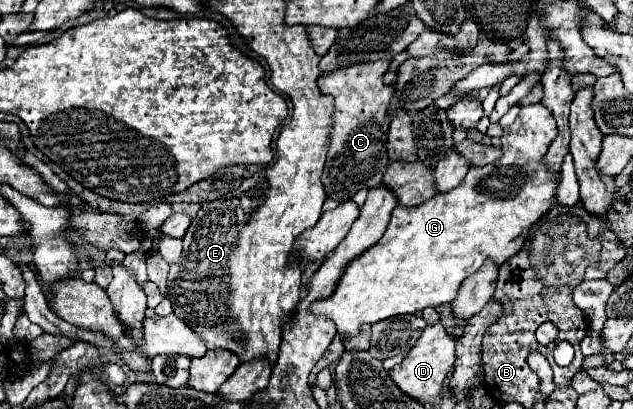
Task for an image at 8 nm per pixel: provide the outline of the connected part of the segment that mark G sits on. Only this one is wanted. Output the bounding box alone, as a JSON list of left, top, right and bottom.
[311,104,561,338]

